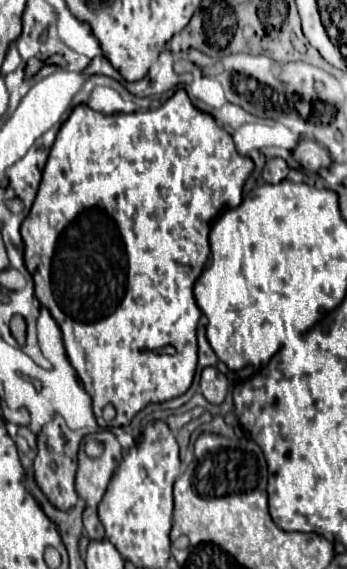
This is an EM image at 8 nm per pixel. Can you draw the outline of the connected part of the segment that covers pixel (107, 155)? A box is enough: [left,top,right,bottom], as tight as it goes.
[21,89,253,427]

